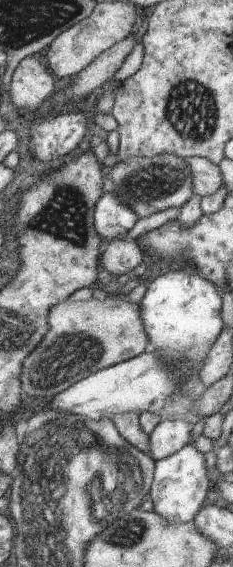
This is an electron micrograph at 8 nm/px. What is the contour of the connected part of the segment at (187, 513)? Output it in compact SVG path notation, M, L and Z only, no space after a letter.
M194 444L183 446L172 456L155 461L153 481L148 494L152 500L153 511L168 525L192 521L211 496L206 474L203 453L199 452Z

